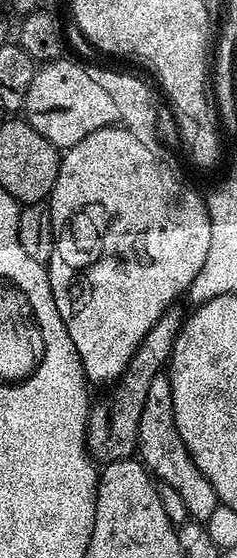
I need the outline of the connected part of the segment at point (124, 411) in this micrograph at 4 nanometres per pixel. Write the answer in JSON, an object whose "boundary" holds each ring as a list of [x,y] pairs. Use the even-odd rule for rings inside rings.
{"boundary":[[[174,304],[163,312],[163,316],[157,321],[155,328],[151,328],[151,332],[147,332],[147,336],[135,352],[135,356],[131,356],[124,374],[112,387],[112,390],[114,389],[113,395],[110,398],[103,399],[98,406],[96,403],[90,409],[89,425],[85,431],[85,447],[89,450],[89,457],[94,462],[104,464],[134,457],[137,441],[139,440],[139,416],[143,416],[143,404],[147,401],[147,388],[151,388],[151,380],[155,380],[155,376],[166,369],[169,357],[173,354],[173,342],[177,339],[179,331],[181,331],[181,323],[187,317],[186,311],[181,311],[179,307],[180,305]]]}

